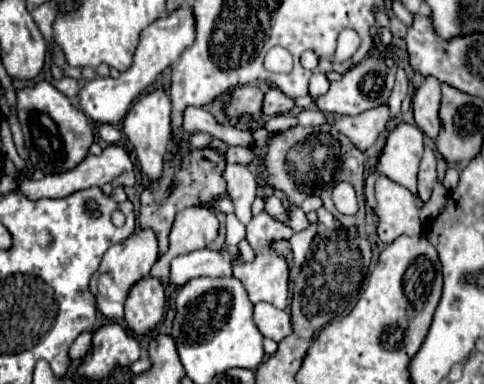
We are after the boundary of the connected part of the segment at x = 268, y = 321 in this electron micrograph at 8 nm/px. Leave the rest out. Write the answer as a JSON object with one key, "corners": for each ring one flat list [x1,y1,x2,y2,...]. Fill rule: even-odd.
{"corners":[[256,303,254,305,254,321,264,337,274,339,276,343,282,341,292,333,290,313,276,309,272,303]]}

